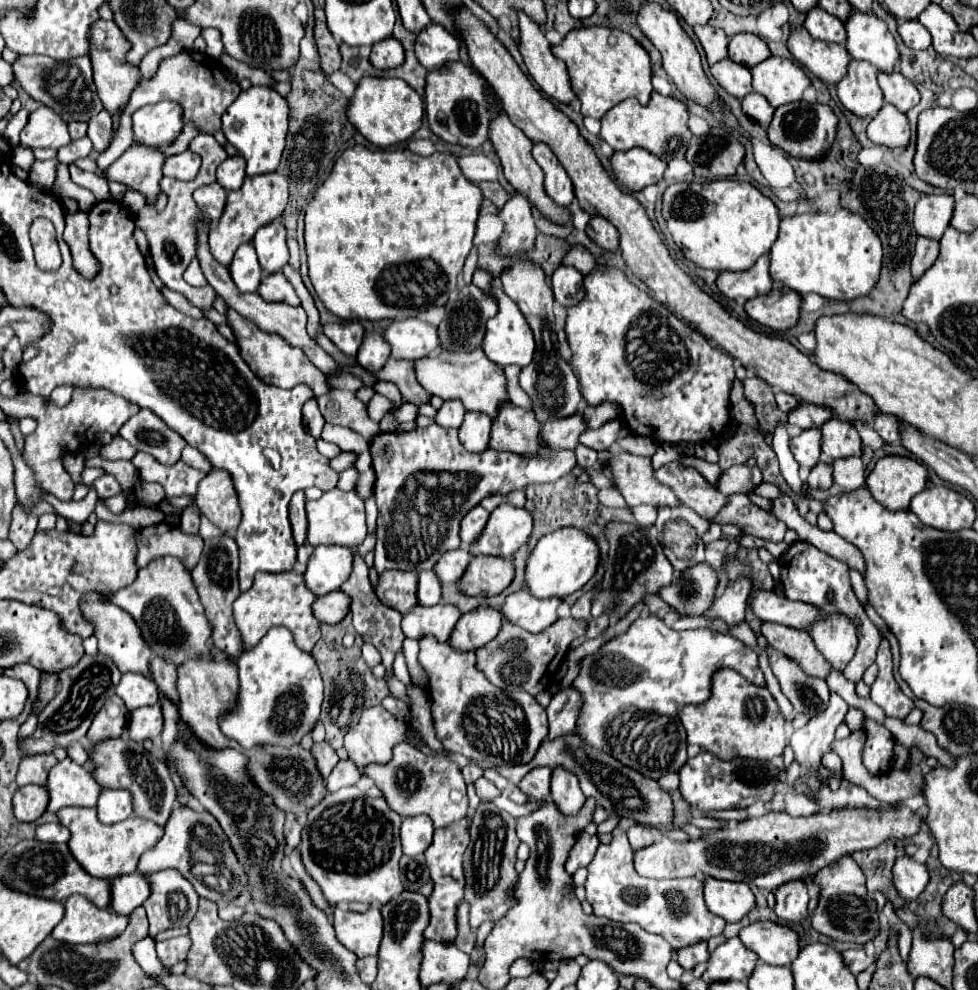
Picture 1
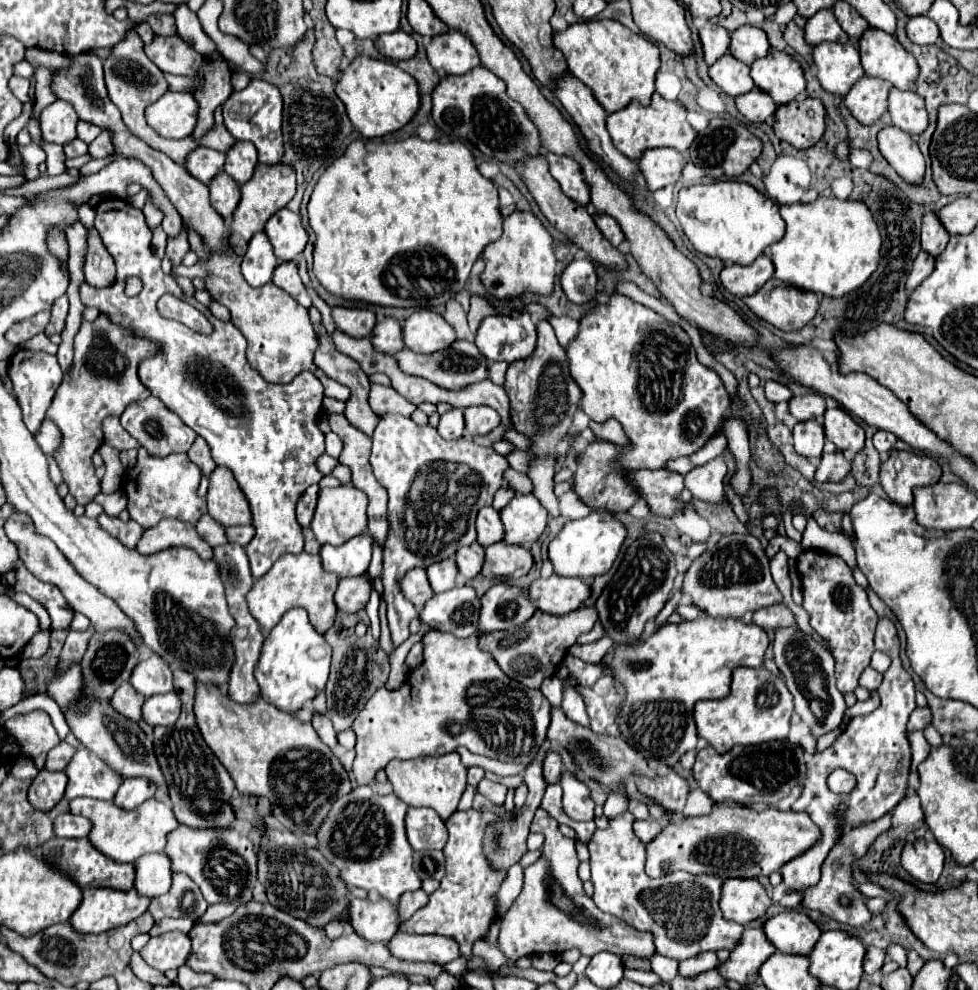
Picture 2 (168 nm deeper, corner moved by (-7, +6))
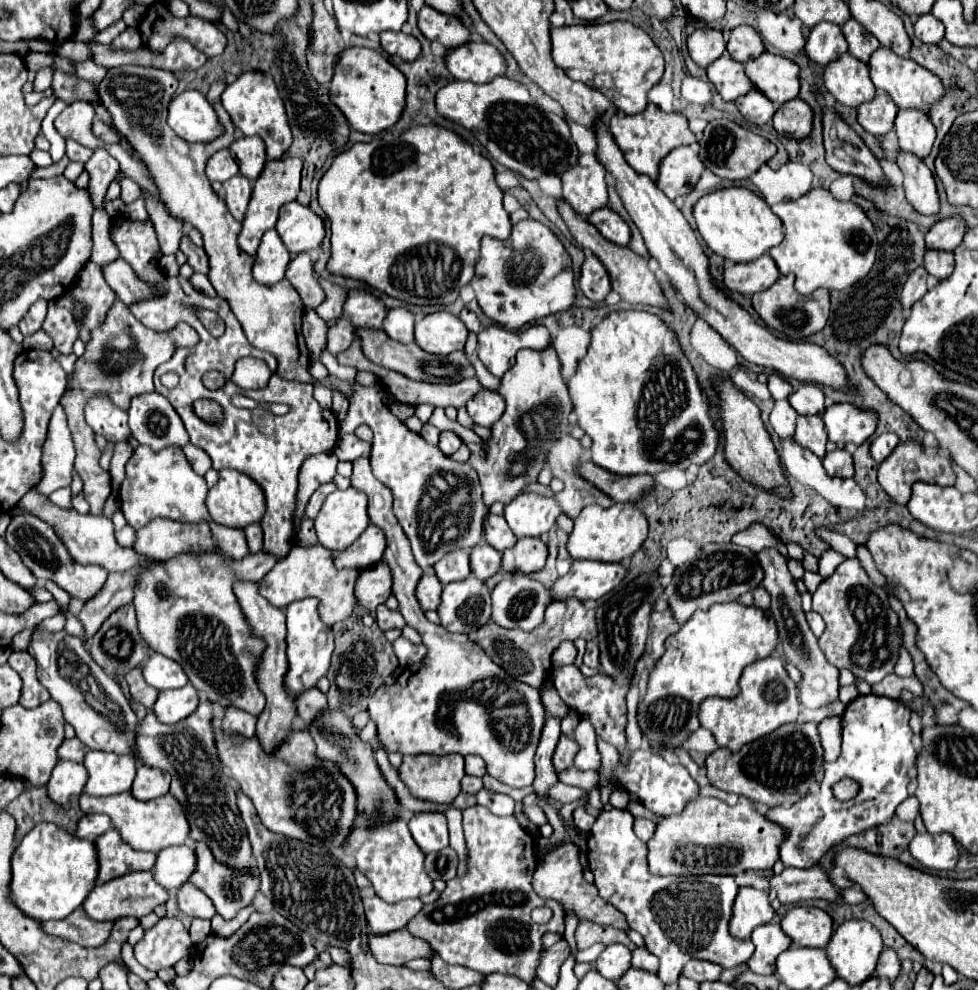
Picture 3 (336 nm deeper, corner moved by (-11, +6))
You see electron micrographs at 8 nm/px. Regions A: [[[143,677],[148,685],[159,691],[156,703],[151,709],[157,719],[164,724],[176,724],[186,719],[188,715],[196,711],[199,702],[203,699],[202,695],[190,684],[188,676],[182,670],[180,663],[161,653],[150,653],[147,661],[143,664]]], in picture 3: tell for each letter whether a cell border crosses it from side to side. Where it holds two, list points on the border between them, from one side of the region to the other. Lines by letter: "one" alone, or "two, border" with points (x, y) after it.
A: two, border (189, 682), (178, 688), (163, 689), (159, 692)

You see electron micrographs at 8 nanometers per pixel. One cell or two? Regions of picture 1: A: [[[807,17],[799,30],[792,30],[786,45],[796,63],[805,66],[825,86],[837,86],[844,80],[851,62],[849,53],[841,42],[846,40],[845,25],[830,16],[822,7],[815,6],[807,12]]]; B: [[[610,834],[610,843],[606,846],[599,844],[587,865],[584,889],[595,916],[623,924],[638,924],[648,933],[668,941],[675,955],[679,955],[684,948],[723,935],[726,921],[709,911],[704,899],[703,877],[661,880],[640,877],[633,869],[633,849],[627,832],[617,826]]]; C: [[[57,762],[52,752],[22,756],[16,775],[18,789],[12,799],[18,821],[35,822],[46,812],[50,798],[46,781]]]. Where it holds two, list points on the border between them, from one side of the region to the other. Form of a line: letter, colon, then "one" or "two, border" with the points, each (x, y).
A: two, border (801, 27), (814, 39), (840, 44)
B: one
C: two, border (45, 786), (30, 783), (18, 787)

